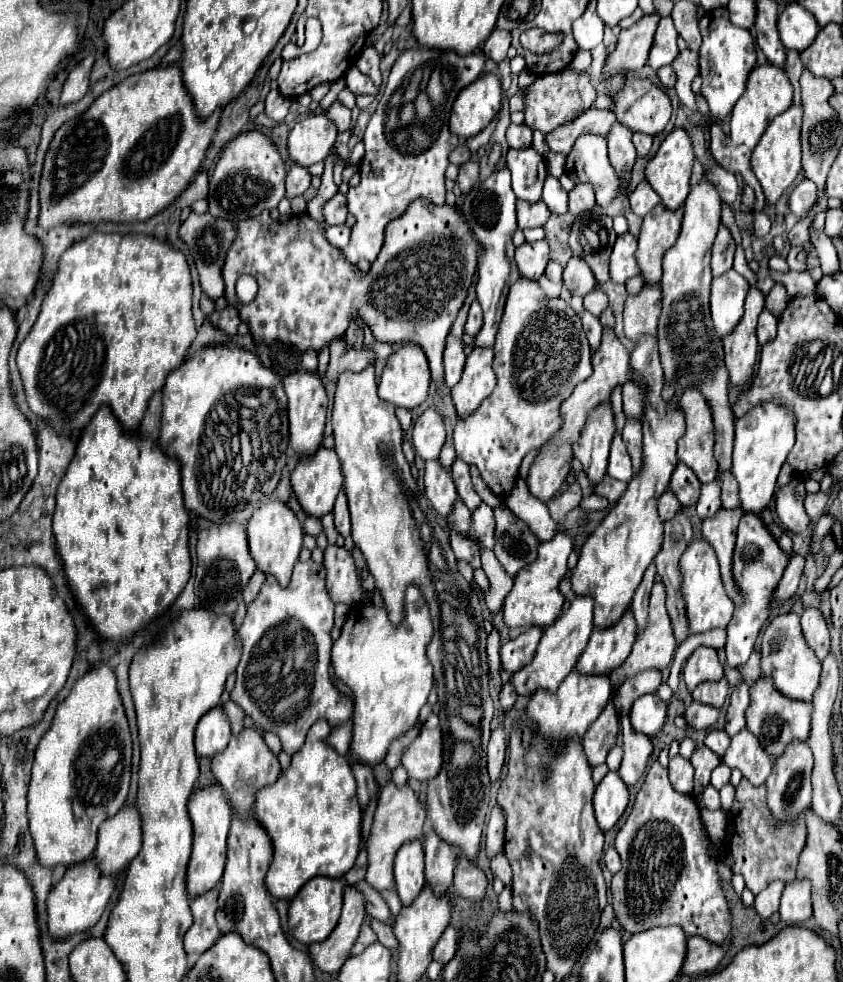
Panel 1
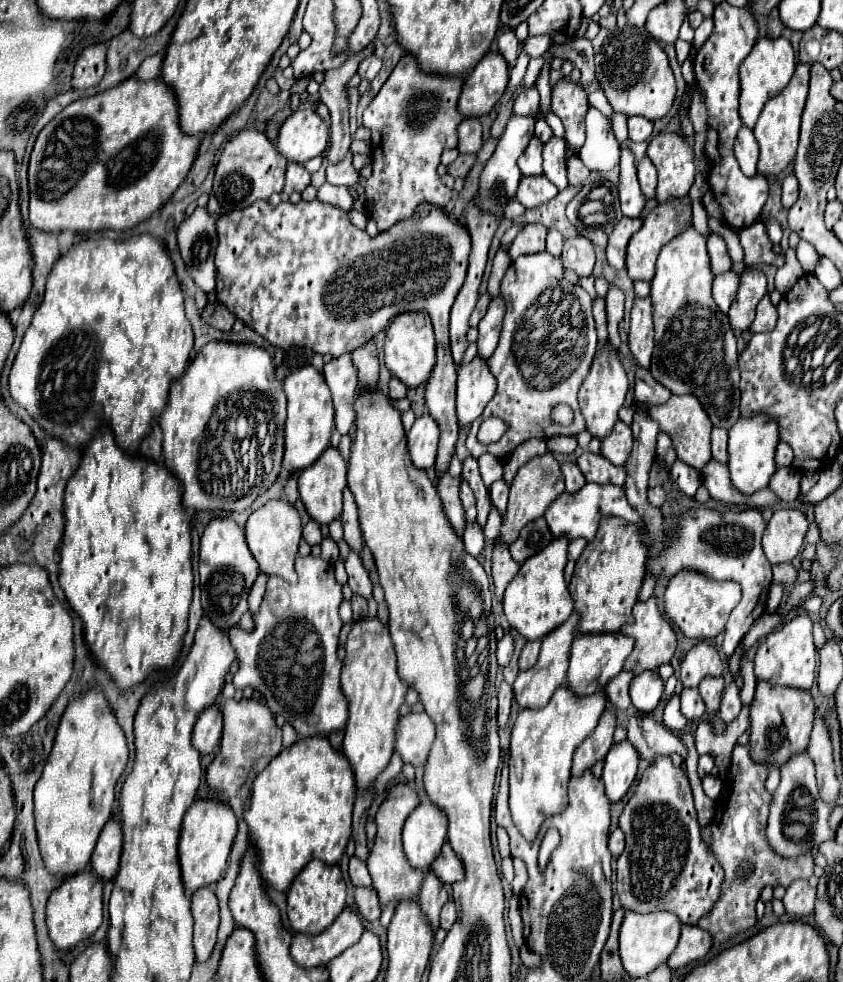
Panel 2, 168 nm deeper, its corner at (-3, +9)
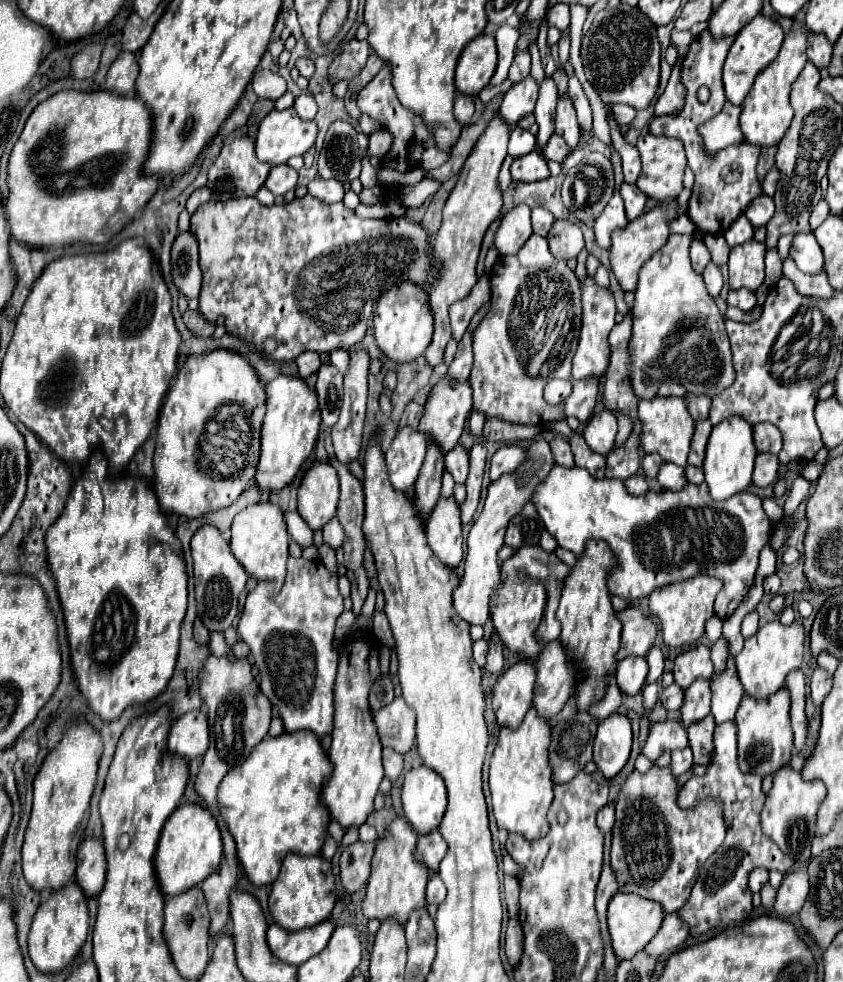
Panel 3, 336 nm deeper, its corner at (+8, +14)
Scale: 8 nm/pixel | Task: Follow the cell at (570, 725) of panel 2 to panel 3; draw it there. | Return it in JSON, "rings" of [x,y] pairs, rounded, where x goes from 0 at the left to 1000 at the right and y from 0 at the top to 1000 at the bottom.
{"rings":[[[629,721],[614,741],[595,741],[591,760],[581,774],[581,807],[584,823],[593,843],[619,849],[624,855],[641,855],[650,845],[650,823],[655,819],[655,780],[652,780],[652,752],[655,737],[643,731],[636,721]]]}

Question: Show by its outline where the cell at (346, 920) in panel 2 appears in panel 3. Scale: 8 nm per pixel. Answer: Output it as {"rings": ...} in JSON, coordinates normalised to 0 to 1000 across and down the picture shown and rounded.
{"rings":[[[389,935],[382,941],[361,947],[339,947],[323,941],[316,951],[318,963],[323,971],[330,974],[335,980],[356,984],[358,980],[363,980],[372,971],[380,971],[387,965],[399,943],[401,941],[396,935]]]}

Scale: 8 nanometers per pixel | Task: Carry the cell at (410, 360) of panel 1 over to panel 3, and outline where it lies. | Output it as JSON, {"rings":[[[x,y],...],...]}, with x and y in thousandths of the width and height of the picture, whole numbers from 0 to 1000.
{"rings":[[[477,287],[477,291],[467,291],[467,295],[453,299],[441,324],[448,354],[458,365],[463,365],[470,371],[493,367],[496,363],[503,360],[503,356],[512,346],[515,334],[512,334],[512,318],[508,312],[508,299],[503,295],[496,295],[496,291],[489,291],[489,287]]]}

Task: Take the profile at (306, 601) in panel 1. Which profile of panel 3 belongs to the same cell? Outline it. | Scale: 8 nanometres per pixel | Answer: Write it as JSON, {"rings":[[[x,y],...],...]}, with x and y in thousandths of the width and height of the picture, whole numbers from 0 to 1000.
{"rings":[[[342,568],[342,587],[332,601],[325,599],[325,593],[308,591],[292,609],[280,646],[297,660],[308,684],[308,703],[330,719],[339,745],[368,743],[382,752],[394,743],[394,699],[401,678],[396,635],[406,621],[401,589],[380,570]]]}

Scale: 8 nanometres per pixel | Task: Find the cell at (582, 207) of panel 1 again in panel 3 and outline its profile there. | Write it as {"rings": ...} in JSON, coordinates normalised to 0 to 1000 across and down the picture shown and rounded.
{"rings":[[[655,138],[648,147],[648,161],[667,167],[674,159],[676,159],[676,151],[671,149],[671,145],[664,138]]]}

